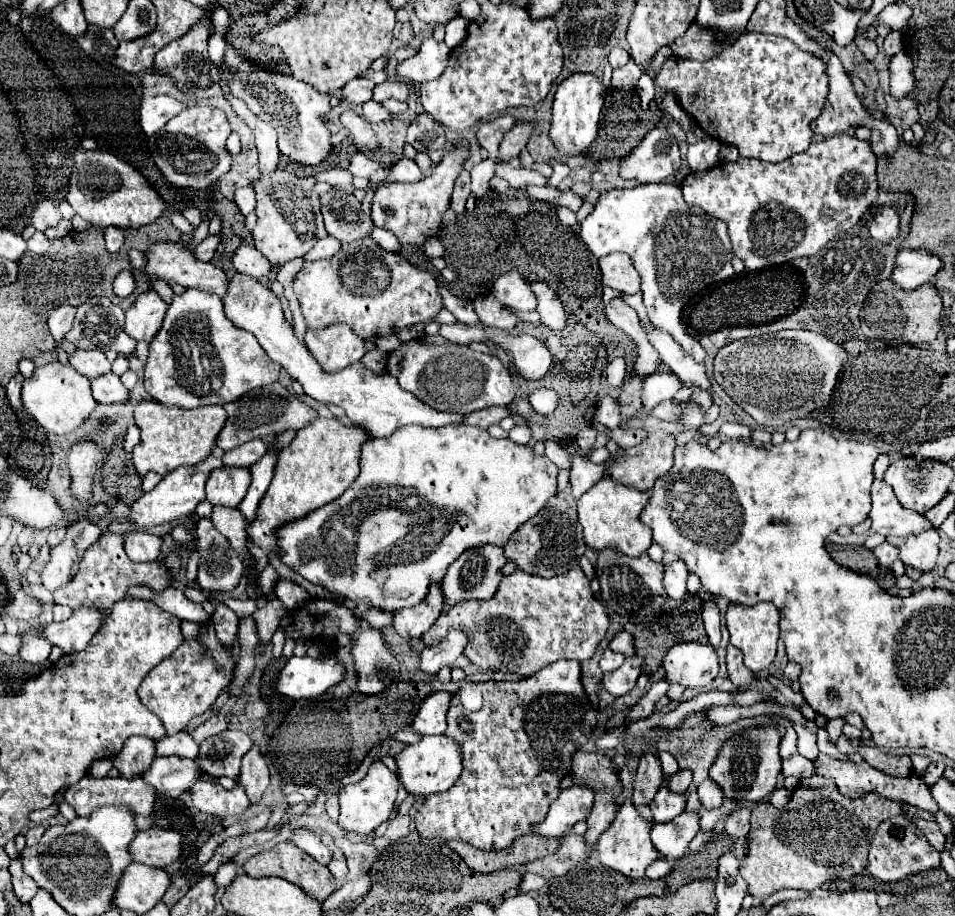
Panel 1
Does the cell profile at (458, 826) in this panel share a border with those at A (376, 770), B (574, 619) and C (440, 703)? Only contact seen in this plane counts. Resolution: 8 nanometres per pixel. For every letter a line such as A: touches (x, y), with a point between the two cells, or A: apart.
A: apart
B: touches (558, 660)
C: touches (446, 714)

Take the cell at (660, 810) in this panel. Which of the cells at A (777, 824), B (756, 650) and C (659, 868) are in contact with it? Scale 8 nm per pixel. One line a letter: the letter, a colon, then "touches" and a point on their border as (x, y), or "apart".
A: apart
B: apart
C: apart

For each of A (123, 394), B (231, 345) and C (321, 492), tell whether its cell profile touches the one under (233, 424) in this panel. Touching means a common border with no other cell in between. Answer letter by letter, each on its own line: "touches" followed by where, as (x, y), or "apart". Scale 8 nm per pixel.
A: apart
B: touches (250, 390)
C: touches (306, 424)

